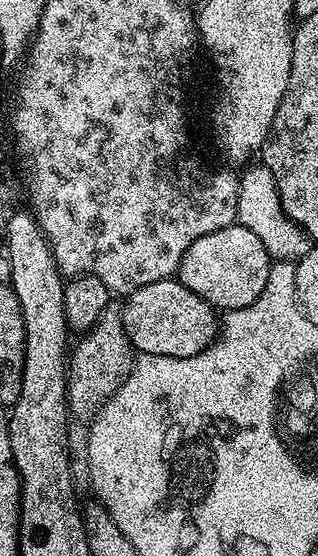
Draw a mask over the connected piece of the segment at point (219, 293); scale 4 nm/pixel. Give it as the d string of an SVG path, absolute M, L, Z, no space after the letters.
M232 224L193 240L181 260L177 278L193 292L197 292L197 296L201 296L212 308L226 312L245 308L253 304L257 296L261 296L272 265L273 259L265 244L249 228Z

